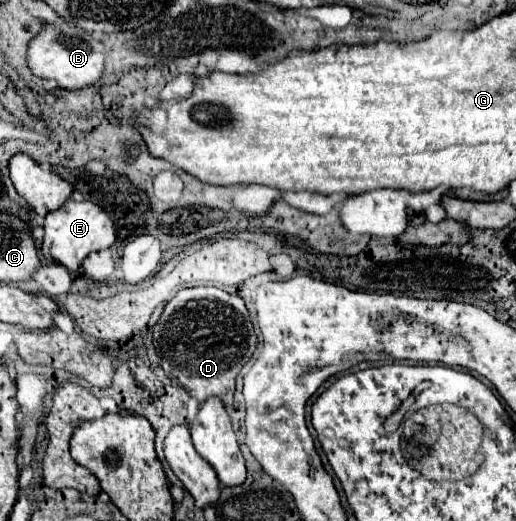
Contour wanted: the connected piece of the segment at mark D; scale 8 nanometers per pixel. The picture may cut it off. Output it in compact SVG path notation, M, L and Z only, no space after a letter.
M218 287L180 289L166 303L158 323L152 327L152 337L168 379L182 385L200 403L216 395L224 405L232 405L236 375L250 361L258 345L244 301Z

